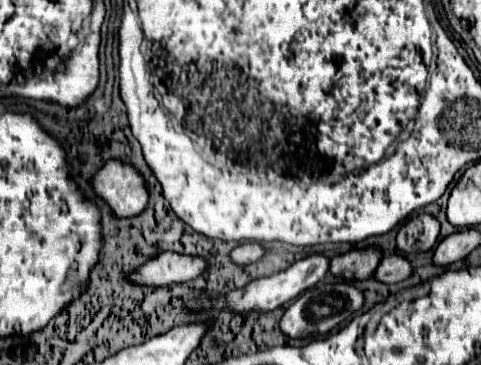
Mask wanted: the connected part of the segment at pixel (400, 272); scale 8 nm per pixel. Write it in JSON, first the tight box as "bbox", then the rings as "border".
{"bbox":[374,254,414,284],"border":[[[390,254],[380,262],[378,270],[374,272],[374,278],[384,284],[398,284],[398,282],[410,278],[412,270],[414,268],[408,258],[404,258],[402,254]]]}

